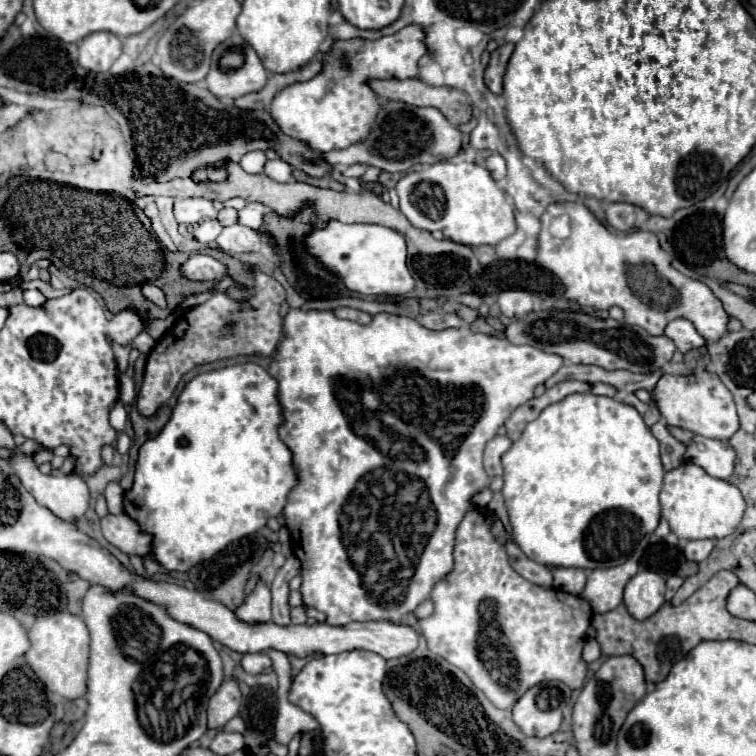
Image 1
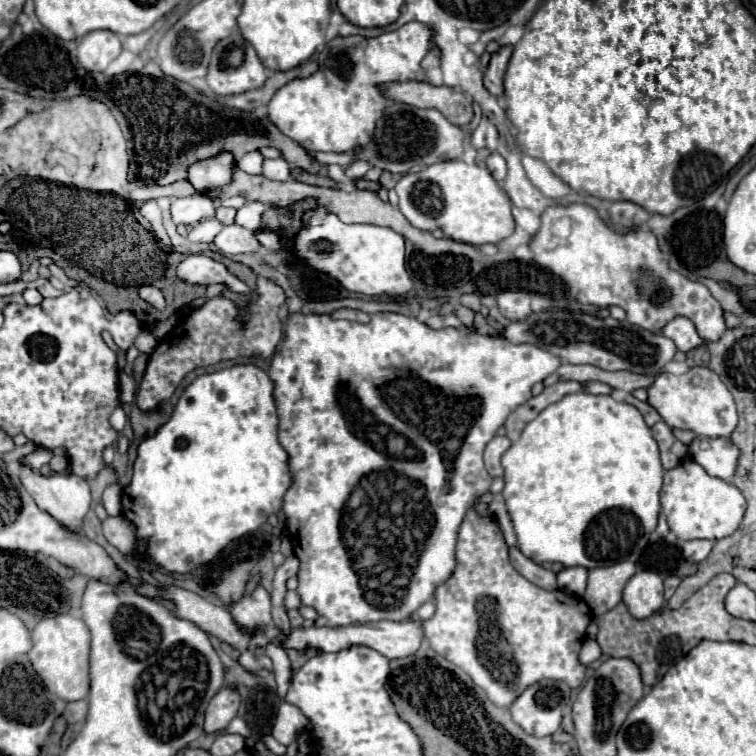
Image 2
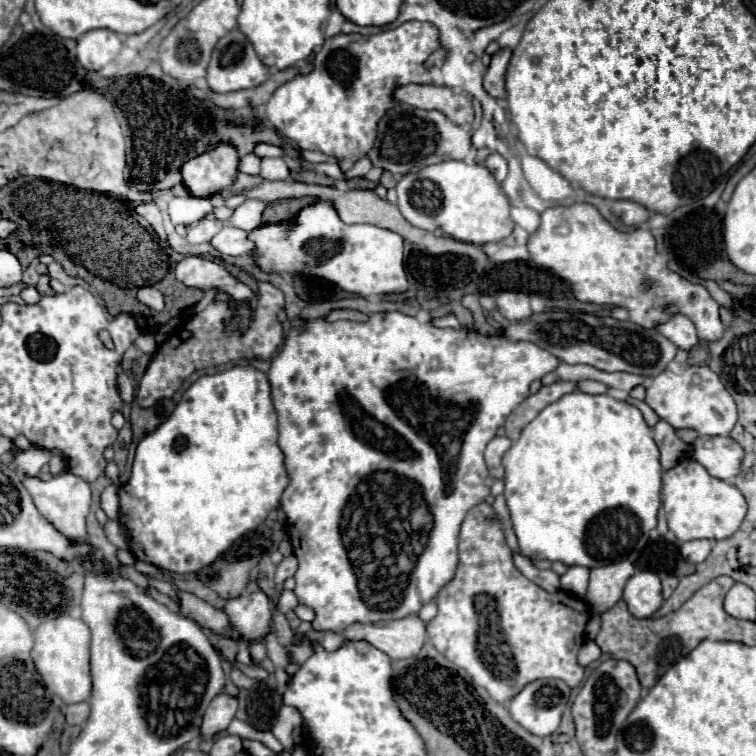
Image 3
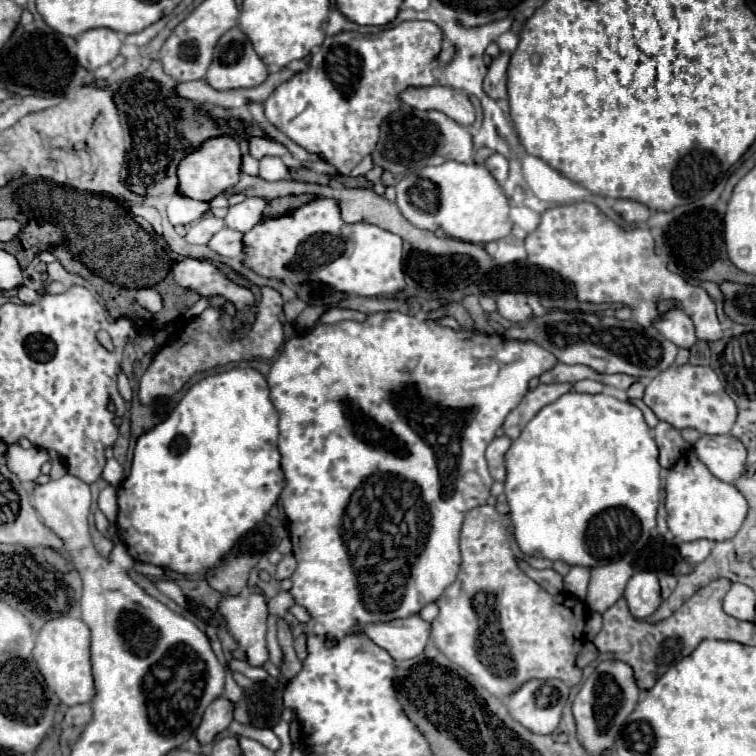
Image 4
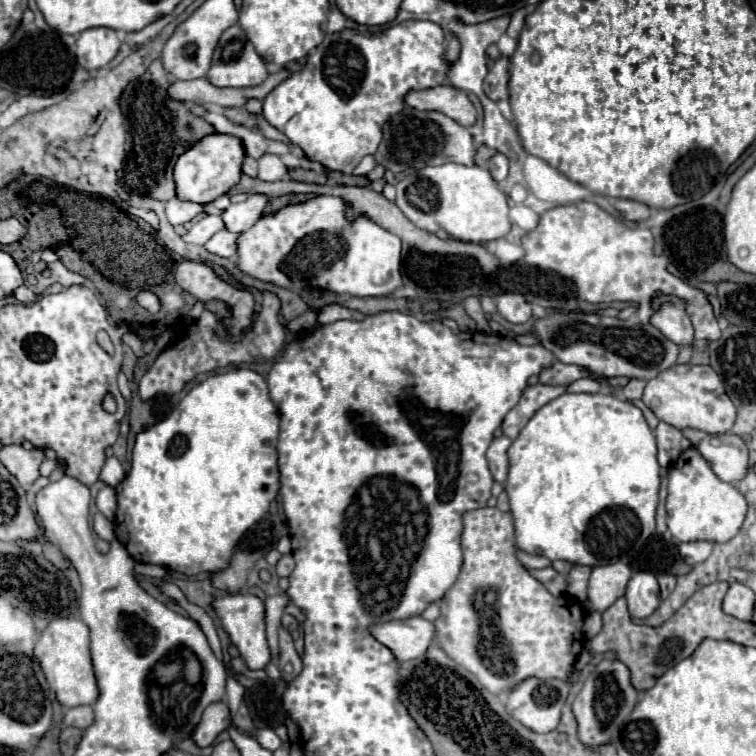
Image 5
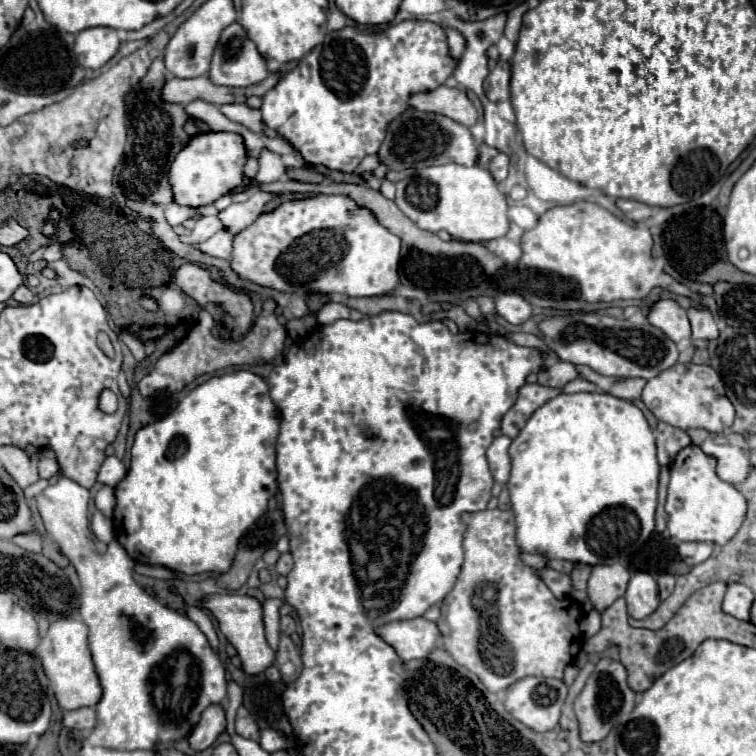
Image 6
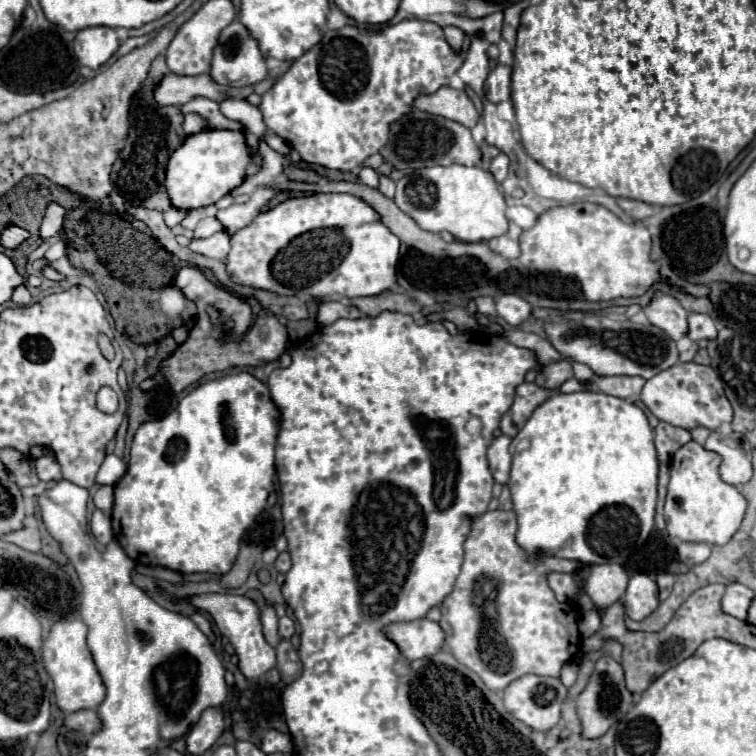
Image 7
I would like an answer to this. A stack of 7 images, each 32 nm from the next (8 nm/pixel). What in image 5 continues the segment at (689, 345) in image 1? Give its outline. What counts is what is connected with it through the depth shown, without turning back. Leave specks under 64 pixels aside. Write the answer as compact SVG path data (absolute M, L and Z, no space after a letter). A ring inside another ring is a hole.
M664 304L650 320L668 340L674 344L692 344L694 342L694 328L684 308L676 308L672 304Z

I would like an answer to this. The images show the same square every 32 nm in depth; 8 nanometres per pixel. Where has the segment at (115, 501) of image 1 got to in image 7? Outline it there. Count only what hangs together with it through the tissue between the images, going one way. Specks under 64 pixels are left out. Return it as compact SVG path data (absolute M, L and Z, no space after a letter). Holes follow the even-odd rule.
M102 486L94 494L94 504L96 504L96 508L100 508L102 512L106 512L110 516L112 506L114 506L114 490L112 490L112 486Z

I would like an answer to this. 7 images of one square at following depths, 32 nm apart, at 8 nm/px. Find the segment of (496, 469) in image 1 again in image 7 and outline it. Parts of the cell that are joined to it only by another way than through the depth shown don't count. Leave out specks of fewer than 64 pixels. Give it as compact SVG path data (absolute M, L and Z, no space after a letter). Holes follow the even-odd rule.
M500 434L498 438L494 438L494 442L488 448L488 464L492 470L492 476L496 482L506 484L508 482L508 474L510 474L510 436Z

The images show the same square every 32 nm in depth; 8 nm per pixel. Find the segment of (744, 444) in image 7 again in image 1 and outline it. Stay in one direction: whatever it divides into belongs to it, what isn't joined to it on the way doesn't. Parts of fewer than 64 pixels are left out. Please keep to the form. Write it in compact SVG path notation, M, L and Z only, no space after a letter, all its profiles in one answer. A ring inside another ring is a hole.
M694 436L689 443L698 450L698 458L690 458L694 464L700 464L710 476L728 480L732 476L732 460L736 452L732 452L726 440L712 440L704 436Z

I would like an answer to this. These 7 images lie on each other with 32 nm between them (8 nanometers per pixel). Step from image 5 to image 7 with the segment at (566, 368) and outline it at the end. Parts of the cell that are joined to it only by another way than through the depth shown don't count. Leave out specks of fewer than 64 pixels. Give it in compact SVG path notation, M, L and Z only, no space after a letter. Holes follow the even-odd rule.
M552 362L548 366L542 366L540 372L538 372L538 378L536 378L536 384L544 386L544 388L554 388L558 390L566 380L574 378L574 370L572 370L572 364L570 362Z

